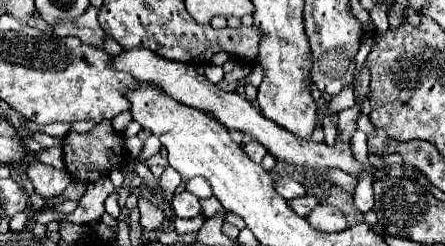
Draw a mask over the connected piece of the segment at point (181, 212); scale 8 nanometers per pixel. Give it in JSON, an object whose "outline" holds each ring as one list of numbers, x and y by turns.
{"outline":[[182,191,182,193,174,195,172,207,174,207,178,217,196,217,202,213,200,199,196,195,192,195,190,191]]}

